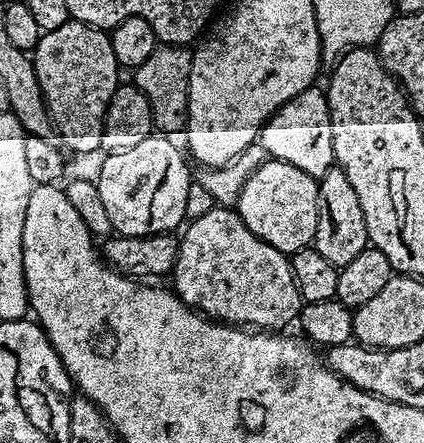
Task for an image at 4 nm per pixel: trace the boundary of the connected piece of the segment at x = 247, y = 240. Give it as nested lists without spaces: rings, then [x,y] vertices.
[[[211,208],[207,213],[200,214],[194,222],[191,220],[185,226],[186,234],[181,234],[178,258],[172,274],[173,292],[178,294],[185,305],[219,323],[253,327],[258,331],[282,331],[285,330],[285,325],[293,326],[304,302],[294,282],[290,257],[276,251],[276,247],[264,243],[264,239],[252,235],[252,231],[244,227],[244,219],[240,219],[240,215],[233,208]]]

